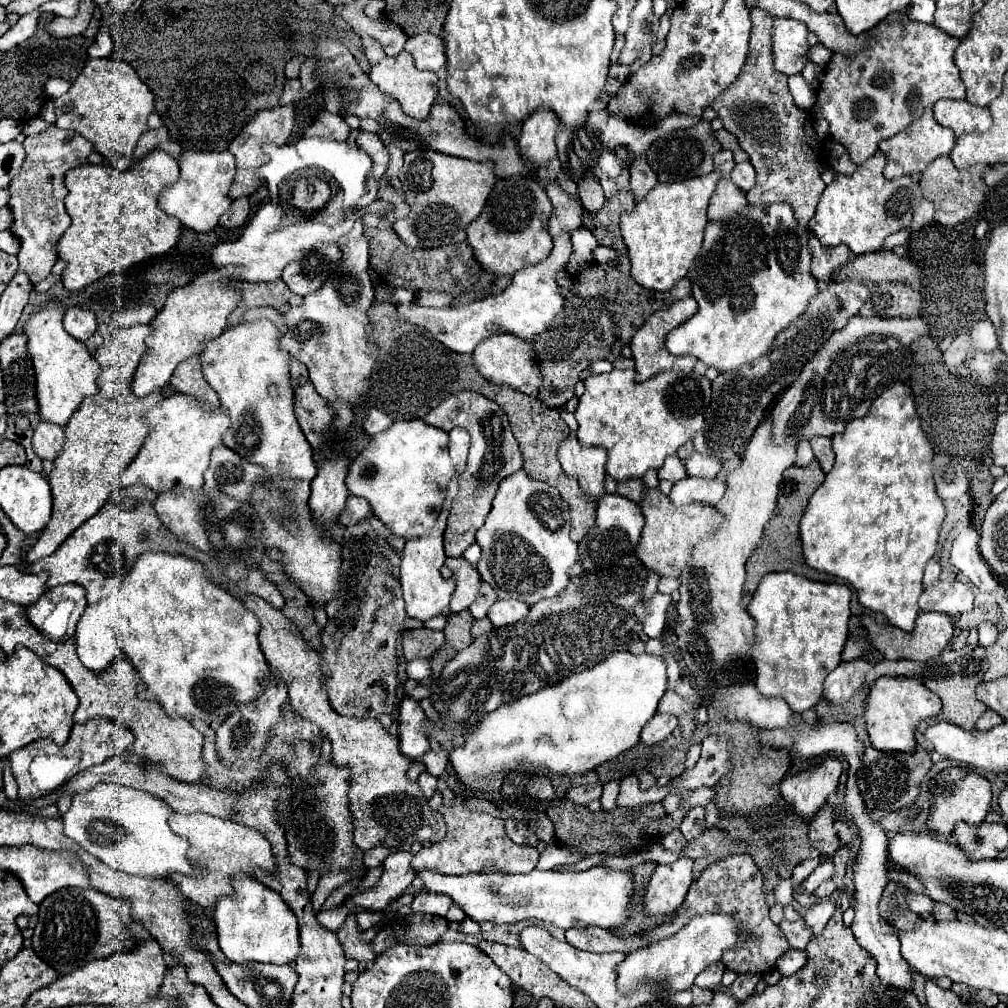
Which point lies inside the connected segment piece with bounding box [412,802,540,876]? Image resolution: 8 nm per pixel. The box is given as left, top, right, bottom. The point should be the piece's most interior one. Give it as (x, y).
(475, 841)

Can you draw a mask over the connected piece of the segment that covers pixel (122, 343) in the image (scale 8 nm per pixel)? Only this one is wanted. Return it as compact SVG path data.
M130 326L120 328L112 334L112 338L94 354L102 374L98 376L100 392L94 396L88 396L82 400L78 410L72 414L68 424L64 426L66 442L62 450L58 452L58 458L54 458L54 468L48 474L48 482L52 488L52 518L46 524L46 528L40 532L38 540L26 550L24 560L26 564L38 562L40 558L46 558L56 552L56 548L88 518L92 518L106 498L112 492L112 478L118 478L118 474L134 460L138 454L146 434L148 426L144 422L144 414L160 402L162 390L158 394L150 394L146 398L134 398L130 390L130 382L134 376L134 370L144 354L144 340L150 334L150 326Z

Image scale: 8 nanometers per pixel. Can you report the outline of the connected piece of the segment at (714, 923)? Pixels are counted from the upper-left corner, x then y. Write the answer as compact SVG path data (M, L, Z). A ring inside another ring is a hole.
M730 914L694 916L674 936L658 940L644 950L636 950L636 952L628 954L626 960L616 966L616 974L618 974L616 984L622 992L630 992L636 988L636 984L646 982L646 980L654 980L662 988L668 988L674 992L686 990L694 984L694 978L704 968L718 962L726 950L734 950L738 946L744 946L744 938L742 938L742 930L740 930L738 922L734 918L730 918Z

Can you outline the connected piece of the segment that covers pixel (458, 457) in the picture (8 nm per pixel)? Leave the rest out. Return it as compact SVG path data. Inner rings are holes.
M454 428L450 430L450 456L456 464L456 472L462 472L466 468L466 454L470 448L470 436L464 428Z

